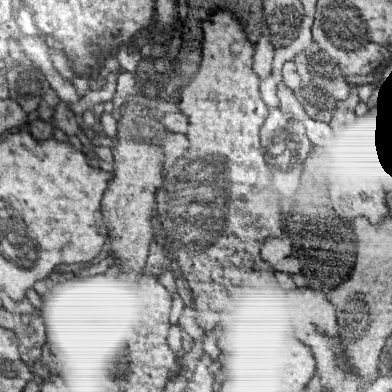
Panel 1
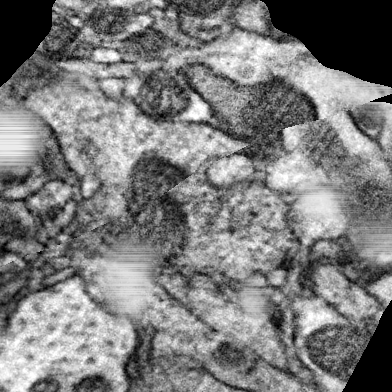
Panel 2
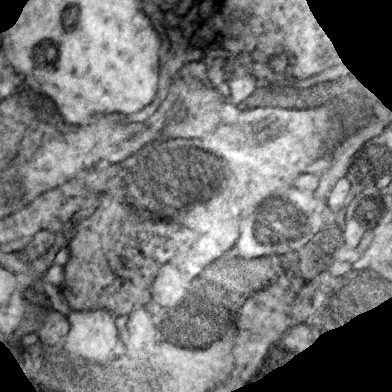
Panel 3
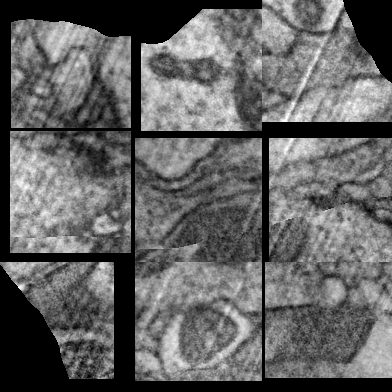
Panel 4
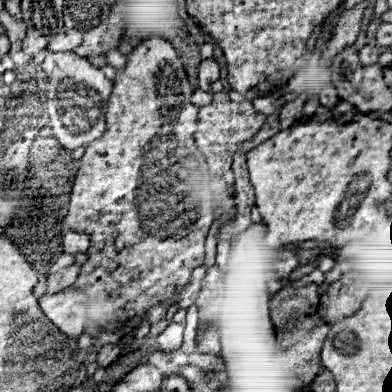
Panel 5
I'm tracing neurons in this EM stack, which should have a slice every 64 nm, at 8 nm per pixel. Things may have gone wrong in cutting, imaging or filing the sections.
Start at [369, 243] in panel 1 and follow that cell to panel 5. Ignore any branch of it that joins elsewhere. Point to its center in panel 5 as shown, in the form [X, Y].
[32, 363]

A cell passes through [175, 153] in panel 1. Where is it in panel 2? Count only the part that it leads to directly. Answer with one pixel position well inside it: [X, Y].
[107, 203]

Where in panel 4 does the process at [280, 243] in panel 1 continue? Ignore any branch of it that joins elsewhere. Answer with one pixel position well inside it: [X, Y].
[333, 291]

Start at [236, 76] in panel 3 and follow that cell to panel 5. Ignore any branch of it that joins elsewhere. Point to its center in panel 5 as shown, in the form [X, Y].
[210, 71]

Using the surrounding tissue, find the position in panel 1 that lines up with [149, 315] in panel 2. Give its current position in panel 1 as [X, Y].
[113, 263]

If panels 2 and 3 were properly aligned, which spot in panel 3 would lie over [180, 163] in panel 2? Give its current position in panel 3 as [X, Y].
[209, 206]

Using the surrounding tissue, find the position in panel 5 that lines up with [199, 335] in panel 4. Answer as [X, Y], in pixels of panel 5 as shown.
[77, 97]

